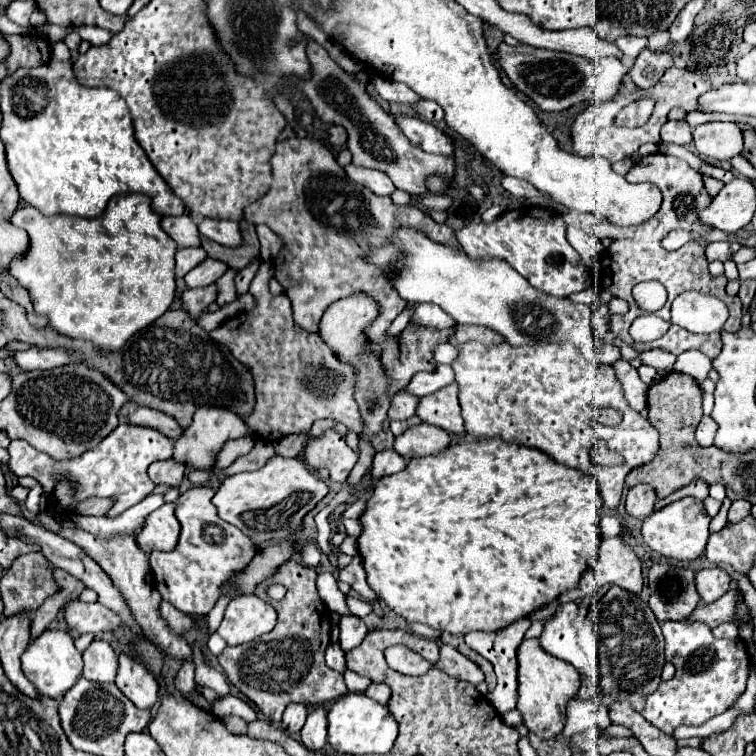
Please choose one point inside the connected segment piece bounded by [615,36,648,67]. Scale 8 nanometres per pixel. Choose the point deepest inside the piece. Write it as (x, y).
(632, 46)

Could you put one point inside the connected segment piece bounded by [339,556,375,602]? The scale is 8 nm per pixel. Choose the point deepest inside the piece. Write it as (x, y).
(354, 575)

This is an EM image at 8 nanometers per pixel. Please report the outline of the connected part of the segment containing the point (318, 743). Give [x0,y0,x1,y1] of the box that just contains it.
[299,708,327,750]

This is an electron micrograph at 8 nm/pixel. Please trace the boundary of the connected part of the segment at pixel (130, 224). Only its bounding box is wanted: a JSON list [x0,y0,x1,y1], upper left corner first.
[11,194,177,350]

